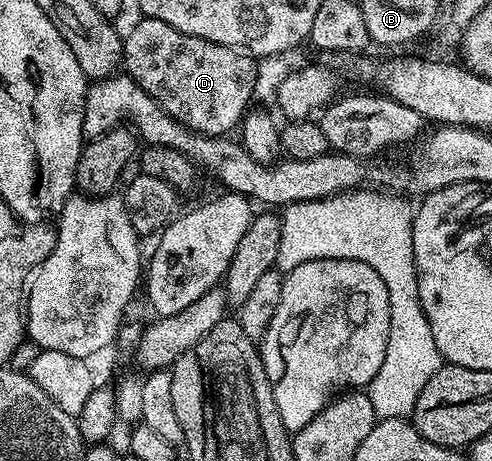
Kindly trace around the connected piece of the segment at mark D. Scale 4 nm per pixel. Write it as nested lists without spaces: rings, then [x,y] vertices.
[[[147,16],[123,37],[123,69],[179,123],[209,137],[229,135],[240,126],[257,85],[258,62],[240,49],[175,31]]]

